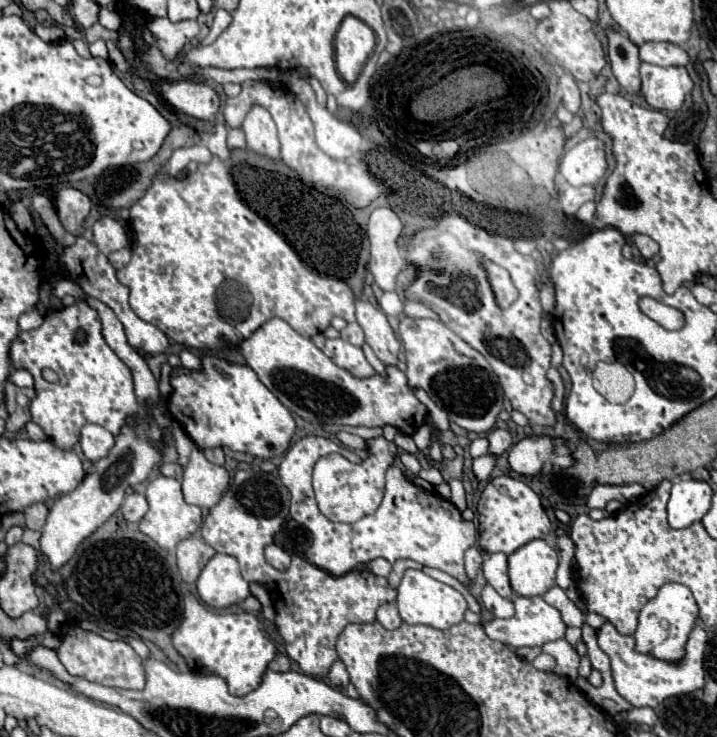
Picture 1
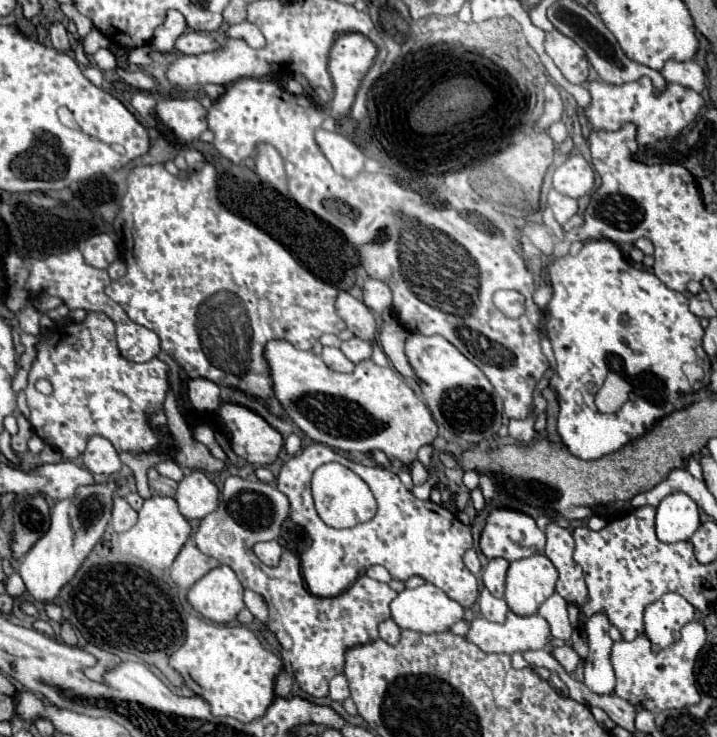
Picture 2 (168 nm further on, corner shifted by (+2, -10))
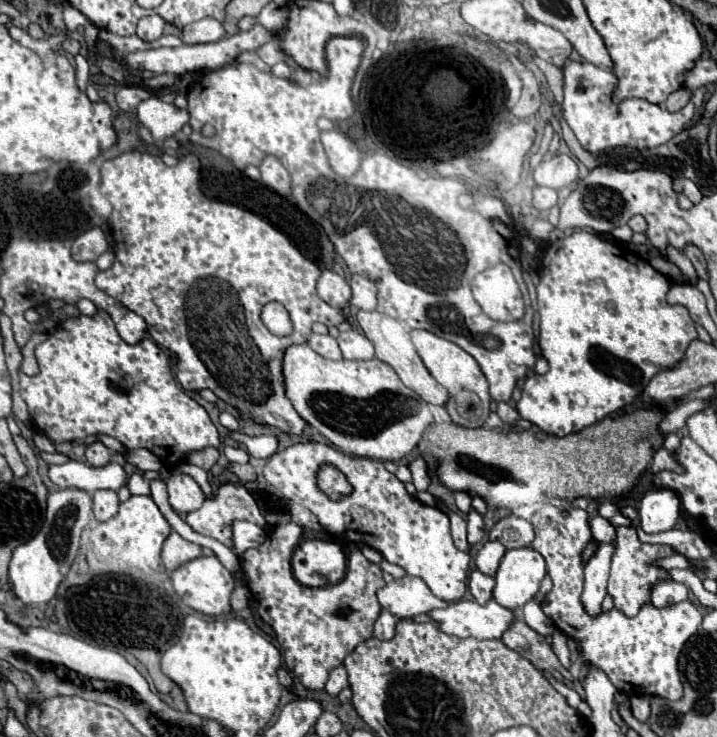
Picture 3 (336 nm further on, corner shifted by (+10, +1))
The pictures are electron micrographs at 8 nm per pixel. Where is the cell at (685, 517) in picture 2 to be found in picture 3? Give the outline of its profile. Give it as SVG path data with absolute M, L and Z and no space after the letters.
M656 488L646 492L640 502L640 528L648 534L670 530L680 518L680 498L668 488Z

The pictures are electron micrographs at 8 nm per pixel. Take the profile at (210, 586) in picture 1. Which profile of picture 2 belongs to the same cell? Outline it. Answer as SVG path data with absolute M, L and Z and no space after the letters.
M228 565L208 571L188 591L188 603L214 623L230 623L244 609L244 587Z

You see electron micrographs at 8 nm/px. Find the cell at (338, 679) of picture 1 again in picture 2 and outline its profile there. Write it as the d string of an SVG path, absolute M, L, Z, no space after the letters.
M336 675L332 681L330 681L330 699L332 701L344 701L350 697L350 689L348 689L348 681L344 675Z

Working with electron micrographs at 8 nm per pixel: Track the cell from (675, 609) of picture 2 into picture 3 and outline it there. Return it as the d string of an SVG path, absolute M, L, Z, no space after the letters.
M662 580L662 582L658 582L654 586L650 602L656 608L664 608L668 604L678 604L678 602L682 602L686 598L688 598L688 588L684 584L672 582L672 580Z

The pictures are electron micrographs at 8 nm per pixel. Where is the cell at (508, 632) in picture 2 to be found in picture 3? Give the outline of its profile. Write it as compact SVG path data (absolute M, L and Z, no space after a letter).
M458 600L442 610L428 612L428 616L444 634L458 638L474 636L478 640L500 638L514 620L514 612L500 606L496 600L490 600L484 606L472 600Z

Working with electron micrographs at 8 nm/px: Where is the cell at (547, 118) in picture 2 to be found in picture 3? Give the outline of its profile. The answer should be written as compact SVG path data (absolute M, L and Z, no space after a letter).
M530 70L520 72L522 78L522 96L518 104L512 108L512 114L516 118L532 118L540 106L540 90L534 74Z

